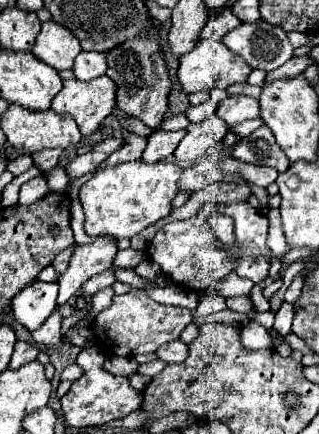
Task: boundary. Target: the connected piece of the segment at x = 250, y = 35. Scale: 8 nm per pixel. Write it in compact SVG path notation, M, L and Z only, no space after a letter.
M265 20L241 24L239 28L231 30L223 42L227 48L243 56L251 68L261 68L265 72L283 66L293 52L285 32L267 24Z

